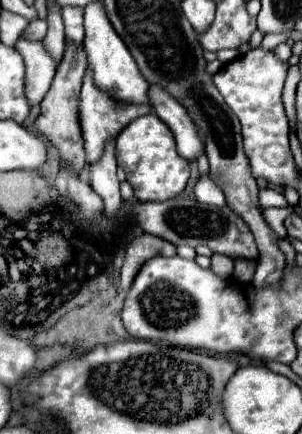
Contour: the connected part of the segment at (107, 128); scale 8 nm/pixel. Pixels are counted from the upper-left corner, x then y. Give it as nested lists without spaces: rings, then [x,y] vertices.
[[[86,69],[86,75],[84,75],[84,83],[82,83],[82,91],[80,91],[80,111],[78,111],[78,123],[80,123],[80,131],[82,131],[82,139],[84,139],[84,151],[86,151],[86,161],[88,163],[96,163],[102,153],[104,153],[104,147],[106,143],[112,139],[118,137],[118,133],[130,123],[134,121],[136,117],[142,117],[146,113],[150,113],[150,105],[148,103],[142,103],[142,105],[136,105],[136,103],[124,103],[124,101],[118,101],[106,93],[106,91],[100,91],[96,85],[94,85],[94,79],[92,79],[92,71]]]

